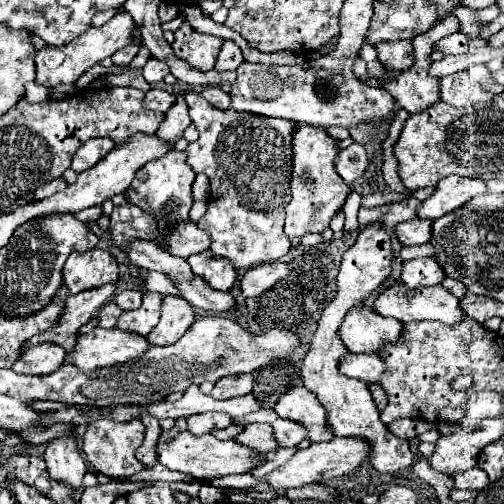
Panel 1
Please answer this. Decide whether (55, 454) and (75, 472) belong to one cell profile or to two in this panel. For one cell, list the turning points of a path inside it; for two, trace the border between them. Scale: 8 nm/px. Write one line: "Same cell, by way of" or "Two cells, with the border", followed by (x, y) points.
Same cell, by way of (62, 461)

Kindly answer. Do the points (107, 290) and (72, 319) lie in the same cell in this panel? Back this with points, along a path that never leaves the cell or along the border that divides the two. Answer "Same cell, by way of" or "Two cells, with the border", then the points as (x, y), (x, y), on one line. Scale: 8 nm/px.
Same cell, by way of (73, 317)

